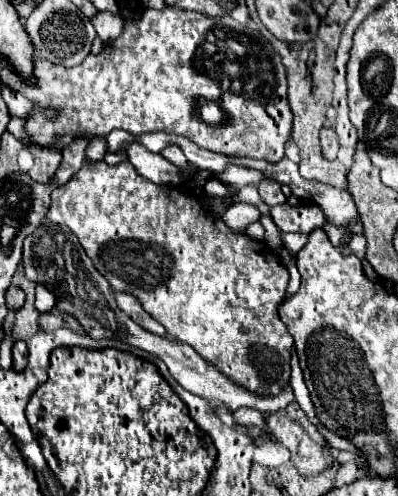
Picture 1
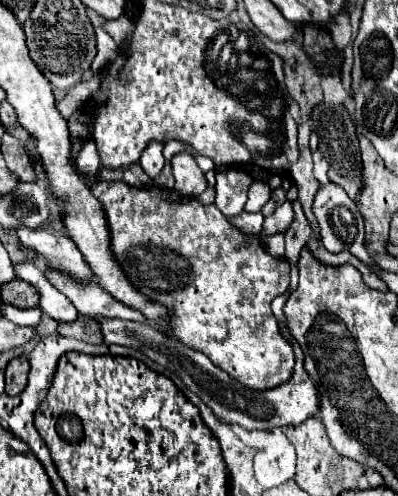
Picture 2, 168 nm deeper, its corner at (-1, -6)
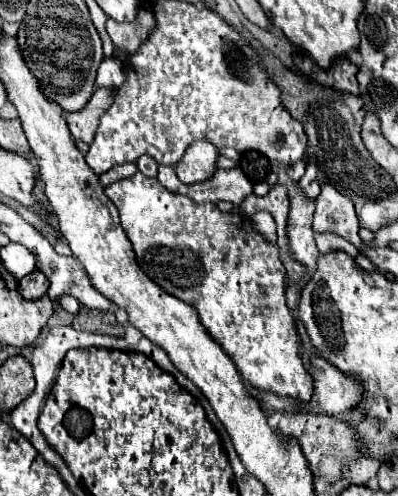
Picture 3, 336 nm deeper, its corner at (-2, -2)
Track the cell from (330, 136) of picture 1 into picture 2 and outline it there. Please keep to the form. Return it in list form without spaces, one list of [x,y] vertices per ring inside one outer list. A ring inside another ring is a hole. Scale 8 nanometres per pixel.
[[[316,150],[314,152],[314,176],[316,176],[316,180],[324,186],[324,184],[328,184],[330,180],[328,180],[328,162],[324,160],[324,156]]]

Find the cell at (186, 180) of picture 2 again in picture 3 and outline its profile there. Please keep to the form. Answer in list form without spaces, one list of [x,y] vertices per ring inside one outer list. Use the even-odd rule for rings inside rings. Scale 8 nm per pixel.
[[[209,140],[193,142],[185,156],[175,166],[175,172],[183,184],[197,184],[203,180],[211,180],[217,172],[217,160],[219,160],[217,146],[209,144]]]

